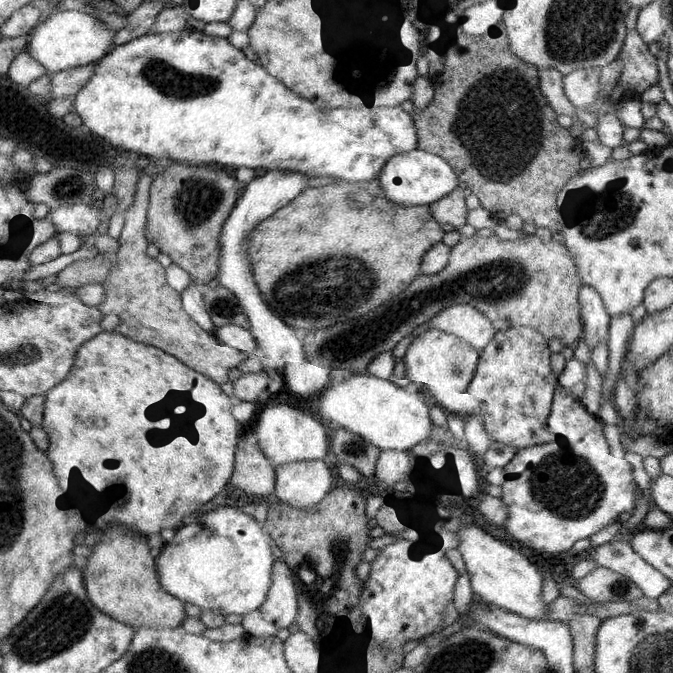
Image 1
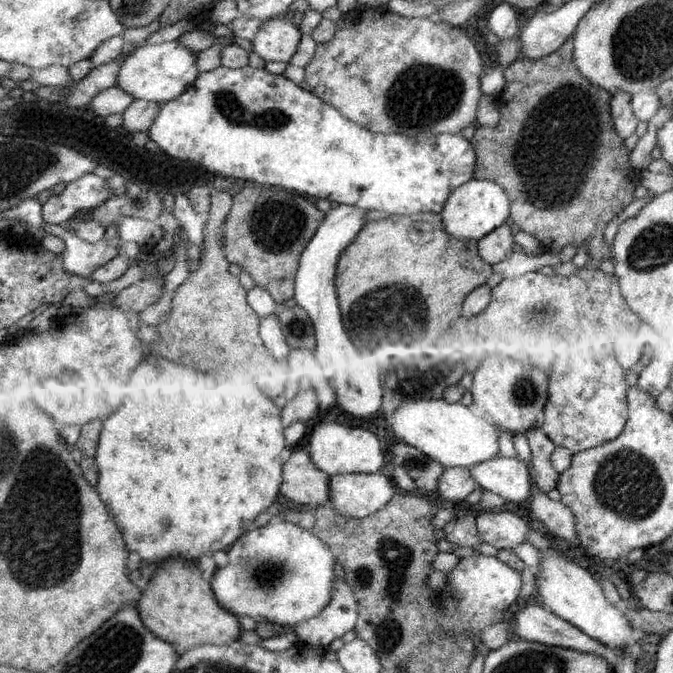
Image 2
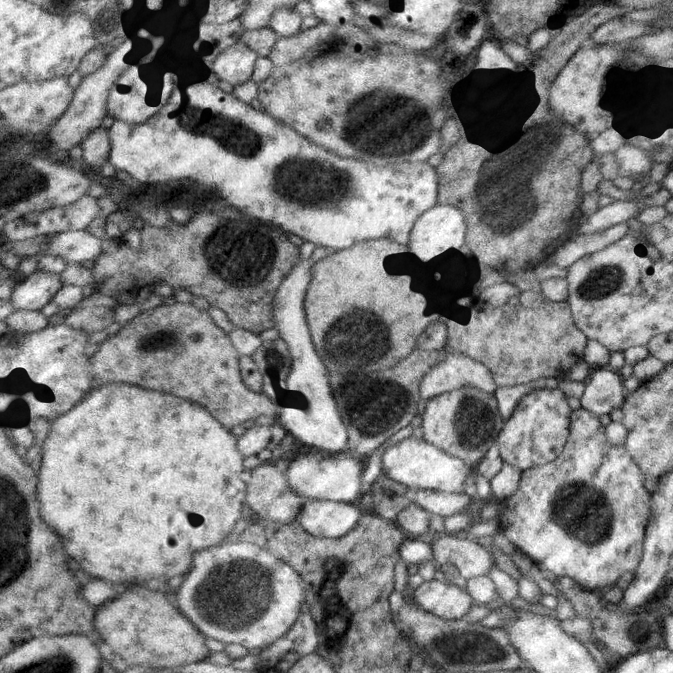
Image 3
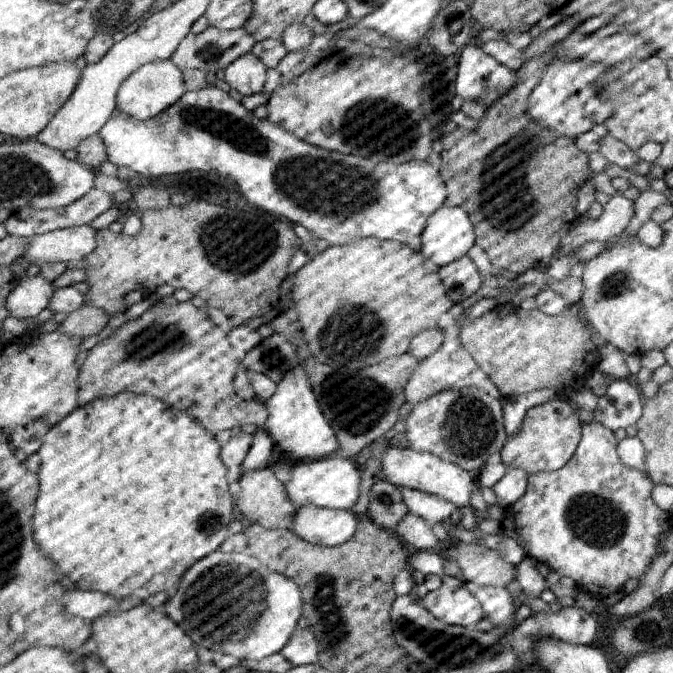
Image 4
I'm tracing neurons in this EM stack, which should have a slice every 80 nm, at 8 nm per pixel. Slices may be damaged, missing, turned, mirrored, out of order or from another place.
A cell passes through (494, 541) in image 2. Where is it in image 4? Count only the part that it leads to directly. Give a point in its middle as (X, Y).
(480, 566)

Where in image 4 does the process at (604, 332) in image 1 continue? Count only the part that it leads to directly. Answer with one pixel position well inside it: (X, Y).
(621, 407)

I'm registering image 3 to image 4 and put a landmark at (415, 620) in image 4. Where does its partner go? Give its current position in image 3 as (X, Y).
(411, 613)

